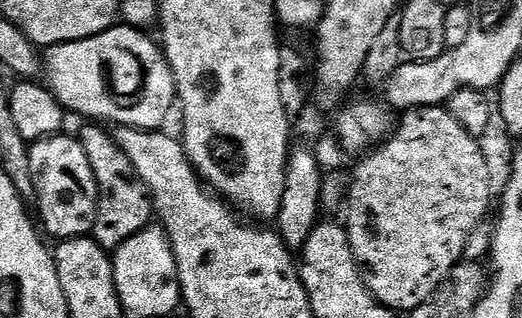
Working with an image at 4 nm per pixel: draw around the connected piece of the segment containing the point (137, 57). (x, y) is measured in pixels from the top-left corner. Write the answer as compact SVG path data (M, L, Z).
M114 24L99 36L48 47L43 54L43 78L47 88L70 115L82 114L85 120L96 120L101 124L114 122L114 127L117 128L132 126L134 130L160 131L164 127L161 125L168 120L169 113L172 110L174 113L177 85L169 61L165 59L165 51L145 34L148 33L131 26Z

